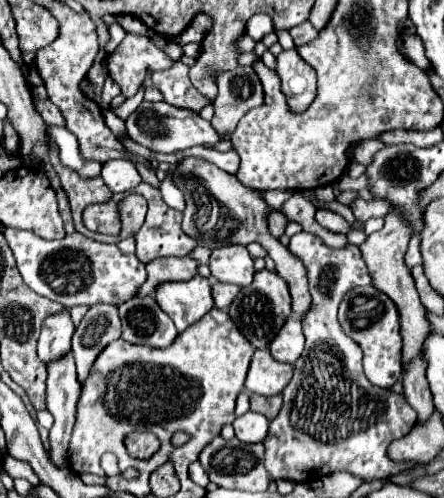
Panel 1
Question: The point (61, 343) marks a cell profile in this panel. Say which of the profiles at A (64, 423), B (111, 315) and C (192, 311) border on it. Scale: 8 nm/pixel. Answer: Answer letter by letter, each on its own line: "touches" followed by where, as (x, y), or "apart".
A: touches (59, 358)
B: touches (71, 338)
C: apart

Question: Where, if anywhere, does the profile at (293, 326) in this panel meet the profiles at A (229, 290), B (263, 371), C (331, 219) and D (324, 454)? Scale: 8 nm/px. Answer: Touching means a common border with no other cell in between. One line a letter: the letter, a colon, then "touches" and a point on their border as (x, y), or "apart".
A: apart
B: touches (277, 359)
C: apart
D: touches (304, 339)

